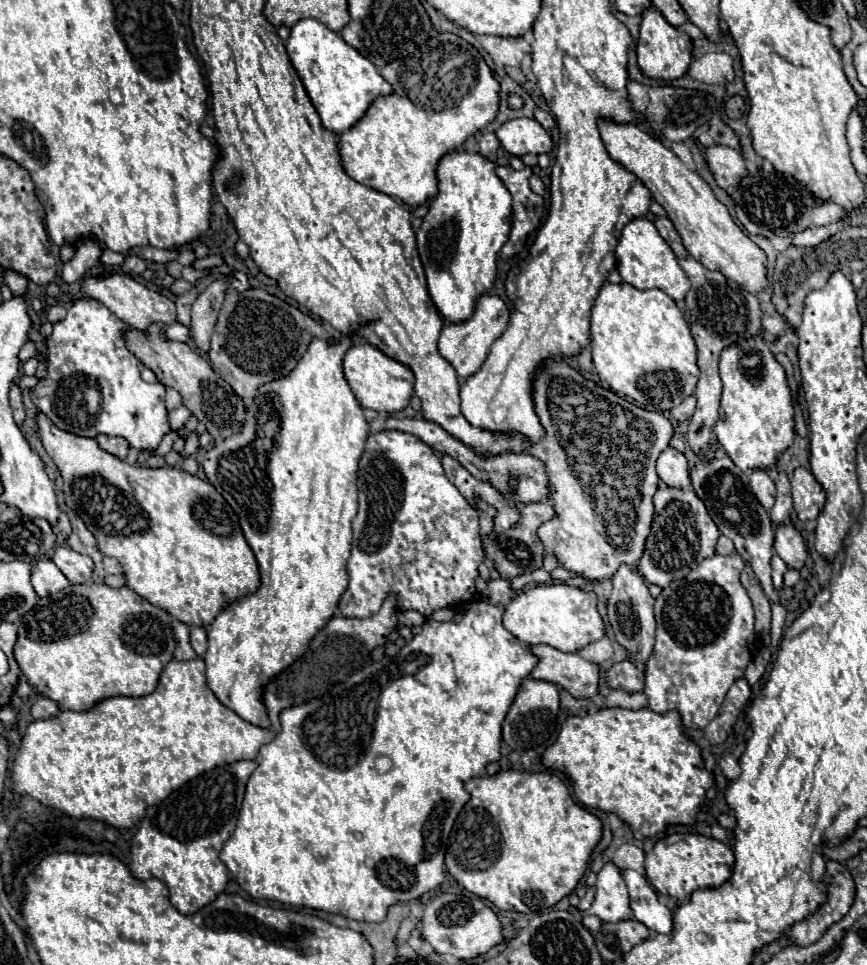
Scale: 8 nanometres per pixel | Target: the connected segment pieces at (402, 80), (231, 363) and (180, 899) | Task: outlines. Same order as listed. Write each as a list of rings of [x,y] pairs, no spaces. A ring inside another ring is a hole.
[[[445,32],[445,36],[435,34],[435,38],[437,38],[437,50],[433,50],[431,58],[427,56],[425,60],[421,60],[421,56],[409,54],[405,58],[385,64],[379,70],[381,76],[393,86],[395,92],[389,96],[375,98],[375,102],[365,112],[365,116],[353,128],[349,128],[339,136],[341,164],[347,170],[347,174],[357,182],[375,188],[383,194],[389,194],[409,206],[425,204],[437,194],[439,180],[435,168],[439,160],[445,154],[463,148],[465,140],[477,130],[481,130],[483,126],[487,126],[489,122],[493,122],[499,110],[499,90],[501,90],[499,82],[493,76],[493,70],[485,64],[483,56],[477,52],[477,48],[473,48],[469,42],[465,42],[463,38],[451,32]],[[405,90],[417,90],[417,106],[413,100],[409,100]]]
[[[229,286],[225,290],[225,302],[215,324],[207,358],[215,372],[227,384],[231,384],[231,388],[235,386],[237,396],[253,398],[261,384],[287,376],[297,366],[297,360],[301,360],[313,336],[321,336],[327,340],[333,338],[333,334],[329,334],[329,330],[321,322],[289,306],[273,294],[261,288],[237,292]]]
[[[241,760],[213,768],[175,790],[167,800],[149,806],[131,844],[131,872],[139,880],[159,878],[167,884],[171,904],[181,914],[193,914],[213,902],[229,882],[229,870],[219,860],[225,840],[233,834],[245,784],[257,762]]]

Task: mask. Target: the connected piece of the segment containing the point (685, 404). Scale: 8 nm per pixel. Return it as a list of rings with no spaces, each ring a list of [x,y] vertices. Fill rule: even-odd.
[[[687,396],[679,406],[675,406],[671,410],[671,416],[675,420],[679,420],[679,422],[685,422],[685,420],[689,420],[693,416],[693,408],[695,408],[695,396]]]

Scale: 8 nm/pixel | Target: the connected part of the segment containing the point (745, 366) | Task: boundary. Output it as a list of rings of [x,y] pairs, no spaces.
[[[753,336],[741,344],[725,348],[719,360],[723,380],[723,398],[715,434],[729,458],[745,470],[767,470],[793,444],[793,404],[785,370],[771,354],[761,336]]]

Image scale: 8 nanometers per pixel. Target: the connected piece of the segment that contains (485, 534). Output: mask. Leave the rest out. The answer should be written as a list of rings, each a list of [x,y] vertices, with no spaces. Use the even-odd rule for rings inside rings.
[[[535,502],[535,504],[519,504],[519,512],[521,512],[521,520],[515,528],[503,532],[495,542],[489,540],[489,534],[493,530],[493,508],[489,508],[487,504],[479,504],[479,522],[481,522],[481,538],[483,538],[483,548],[487,558],[493,562],[493,566],[499,570],[501,578],[515,578],[527,572],[533,572],[537,568],[543,566],[543,558],[545,558],[545,548],[537,536],[537,528],[555,518],[555,510],[551,502]]]

